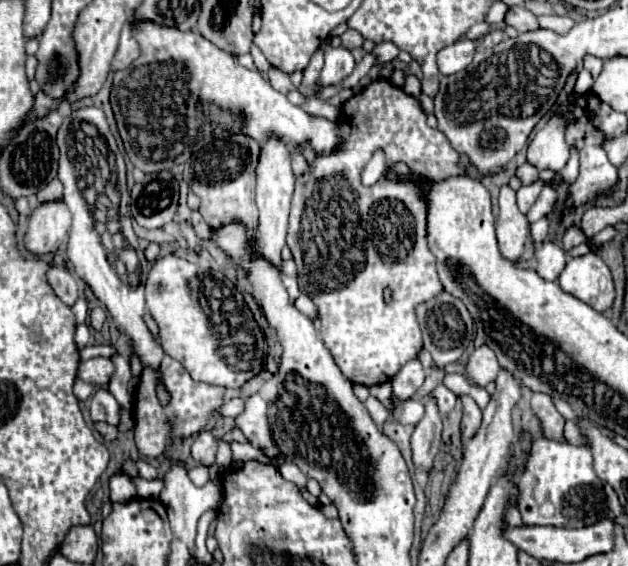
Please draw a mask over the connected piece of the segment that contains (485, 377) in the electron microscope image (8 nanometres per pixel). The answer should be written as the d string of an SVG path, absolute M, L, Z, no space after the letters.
M480 346L468 358L466 370L468 370L468 376L472 378L472 382L476 386L484 388L488 382L494 382L498 370L500 370L500 364L496 360L494 350L490 350L490 346Z

